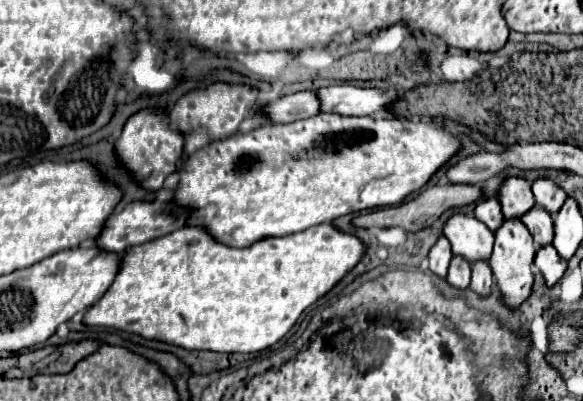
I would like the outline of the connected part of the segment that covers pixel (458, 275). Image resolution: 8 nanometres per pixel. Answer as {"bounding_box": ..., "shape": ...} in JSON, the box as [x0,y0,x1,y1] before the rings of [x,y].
{"bounding_box":[446,255,470,289],"shape":[[[452,255],[446,281],[458,289],[466,289],[470,285],[470,263],[466,259],[460,259],[460,255]]]}

